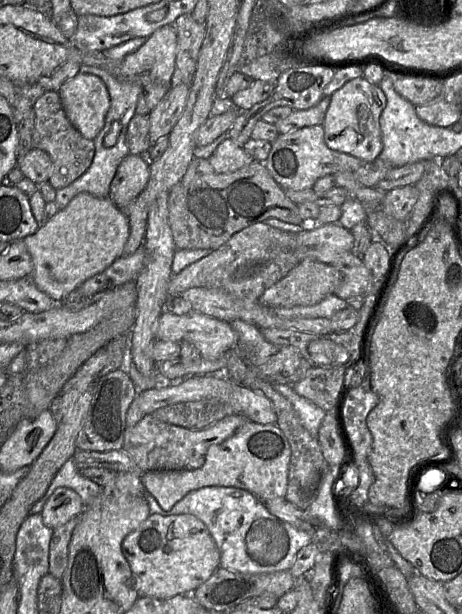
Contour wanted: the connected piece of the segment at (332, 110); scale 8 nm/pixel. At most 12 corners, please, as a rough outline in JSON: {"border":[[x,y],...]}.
{"border":[[364,77],[331,95],[327,146],[363,162],[383,144],[386,96]]}

